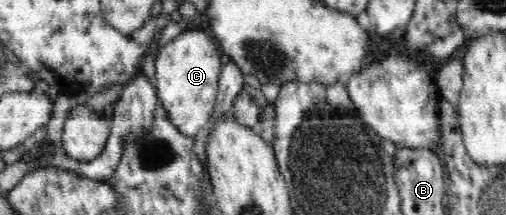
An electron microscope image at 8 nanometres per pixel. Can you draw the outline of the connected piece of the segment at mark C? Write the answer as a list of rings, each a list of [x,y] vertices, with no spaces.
[[[195,24],[161,47],[155,57],[155,88],[159,103],[166,108],[171,124],[184,137],[195,138],[210,121],[218,95],[221,59],[209,30]]]

